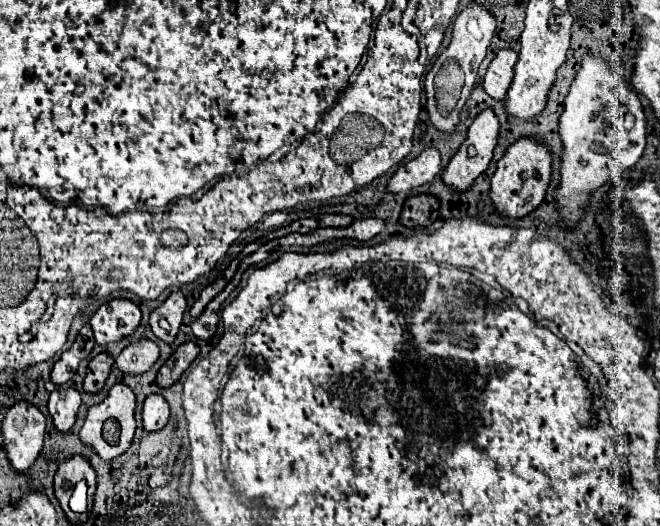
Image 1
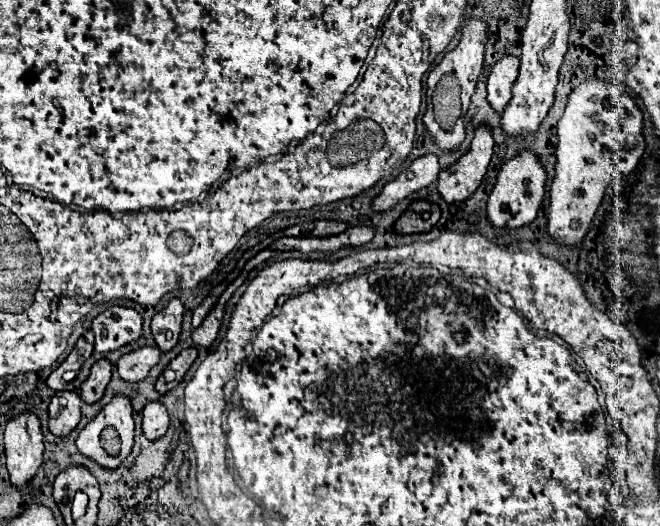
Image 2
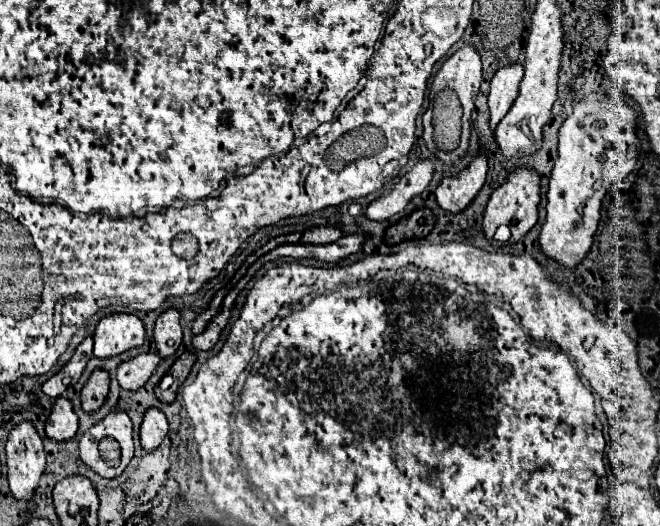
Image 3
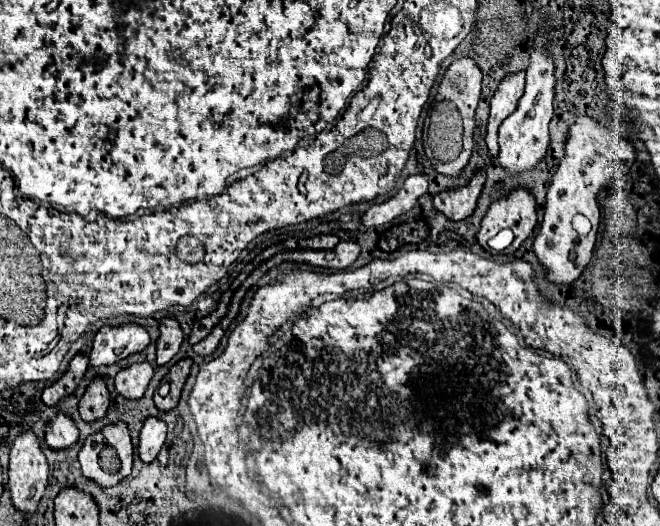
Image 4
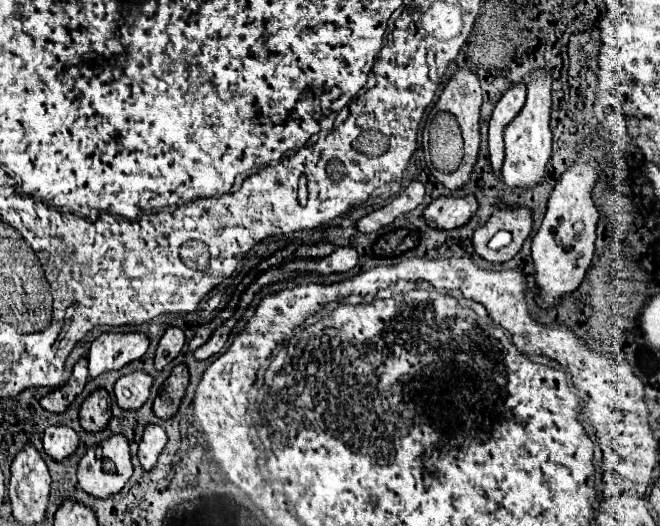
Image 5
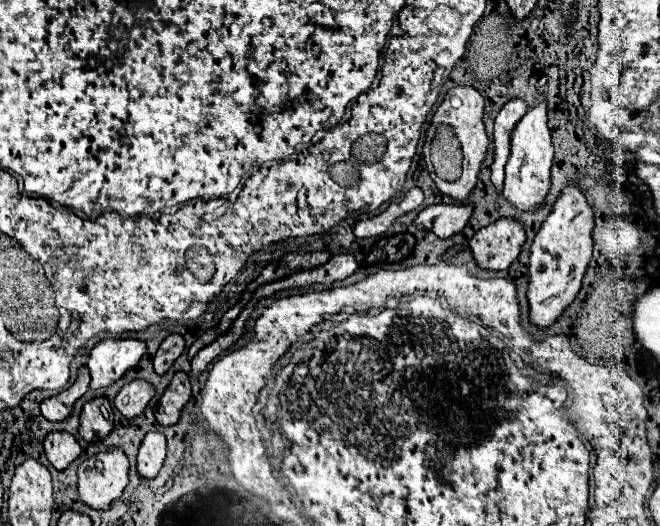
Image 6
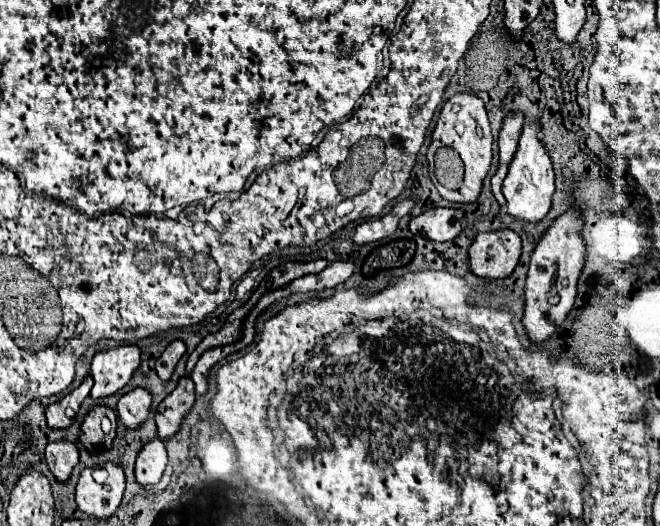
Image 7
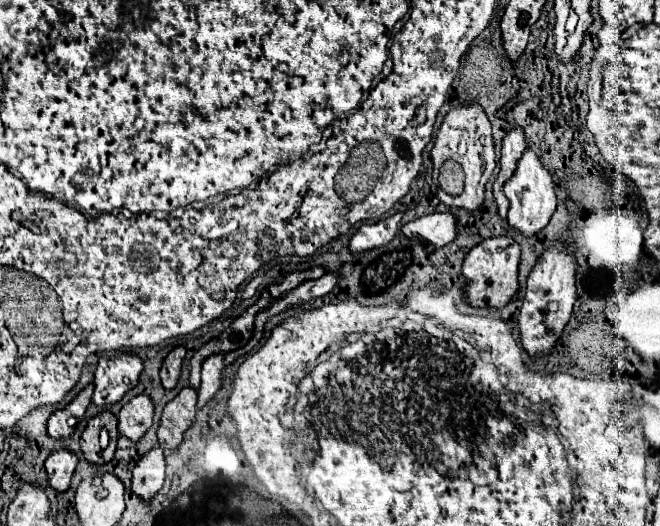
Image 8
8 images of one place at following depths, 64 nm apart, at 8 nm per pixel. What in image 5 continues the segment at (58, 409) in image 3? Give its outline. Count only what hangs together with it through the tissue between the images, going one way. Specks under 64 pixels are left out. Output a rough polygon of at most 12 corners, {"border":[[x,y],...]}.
{"border":[[70,426],[44,432],[46,454],[56,462],[72,456],[78,434]]}

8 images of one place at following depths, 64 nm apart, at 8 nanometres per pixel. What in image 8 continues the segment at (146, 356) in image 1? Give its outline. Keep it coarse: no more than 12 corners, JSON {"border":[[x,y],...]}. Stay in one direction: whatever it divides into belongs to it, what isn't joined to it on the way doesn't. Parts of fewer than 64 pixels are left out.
{"border":[[132,398],[118,414],[118,432],[138,442],[152,426],[154,404]]}

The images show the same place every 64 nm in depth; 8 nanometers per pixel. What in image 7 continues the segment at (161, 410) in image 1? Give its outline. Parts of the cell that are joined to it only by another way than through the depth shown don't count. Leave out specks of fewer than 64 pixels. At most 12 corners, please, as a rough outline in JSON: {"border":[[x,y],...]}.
{"border":[[160,438],[138,454],[134,474],[140,486],[160,482],[166,448]]}

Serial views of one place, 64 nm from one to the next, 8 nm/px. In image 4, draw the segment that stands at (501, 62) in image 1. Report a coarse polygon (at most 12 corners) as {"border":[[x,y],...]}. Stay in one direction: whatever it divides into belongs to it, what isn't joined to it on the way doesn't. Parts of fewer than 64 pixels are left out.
{"border":[[524,72],[508,74],[492,102],[486,146],[498,158],[498,128],[524,94]]}

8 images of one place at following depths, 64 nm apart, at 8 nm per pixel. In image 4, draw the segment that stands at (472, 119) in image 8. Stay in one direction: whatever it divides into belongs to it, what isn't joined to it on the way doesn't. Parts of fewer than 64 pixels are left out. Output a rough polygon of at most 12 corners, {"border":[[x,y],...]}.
{"border":[[470,58],[446,70],[436,102],[452,102],[464,124],[456,160],[434,162],[438,174],[460,176],[474,148],[474,114],[482,72]]}

